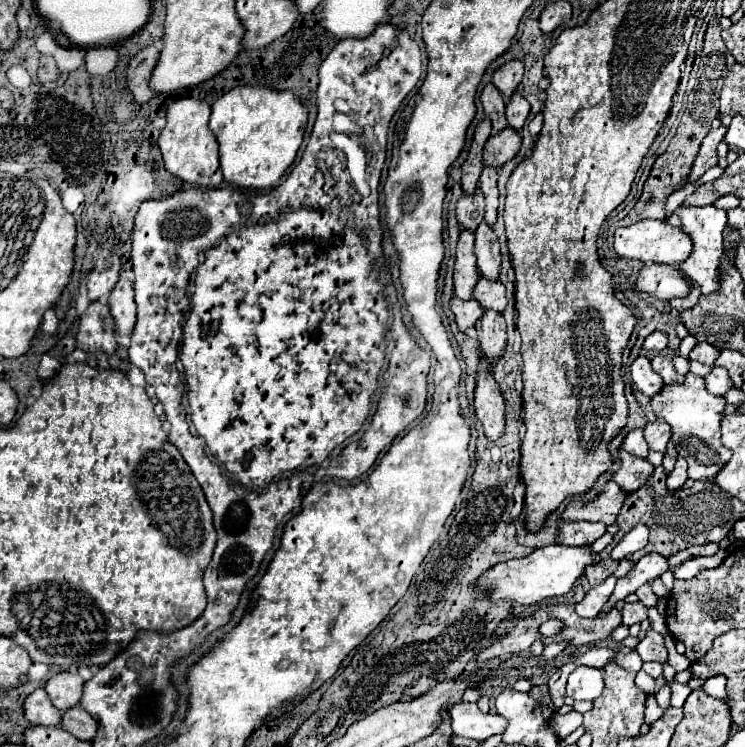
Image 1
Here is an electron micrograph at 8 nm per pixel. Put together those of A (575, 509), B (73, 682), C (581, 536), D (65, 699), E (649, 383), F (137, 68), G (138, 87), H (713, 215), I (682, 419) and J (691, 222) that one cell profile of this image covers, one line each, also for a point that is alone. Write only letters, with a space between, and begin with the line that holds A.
A
B D
C
E
F G
H J
I

